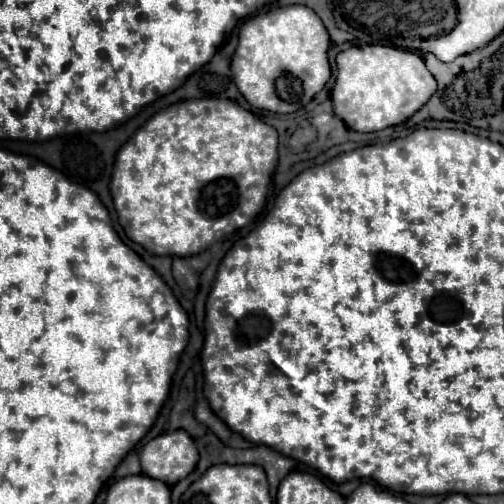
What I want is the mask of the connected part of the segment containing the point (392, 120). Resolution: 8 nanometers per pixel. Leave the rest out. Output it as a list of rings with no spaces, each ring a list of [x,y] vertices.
[[[368,44],[354,46],[336,56],[338,78],[332,88],[334,114],[356,132],[378,132],[388,126],[406,122],[436,92],[436,80],[424,60],[406,50],[392,46]]]

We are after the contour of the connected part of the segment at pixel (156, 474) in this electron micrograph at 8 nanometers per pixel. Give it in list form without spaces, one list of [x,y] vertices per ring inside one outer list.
[[[168,432],[150,440],[140,452],[142,472],[154,480],[162,480],[174,486],[186,478],[198,462],[198,450],[194,440],[184,432]]]

